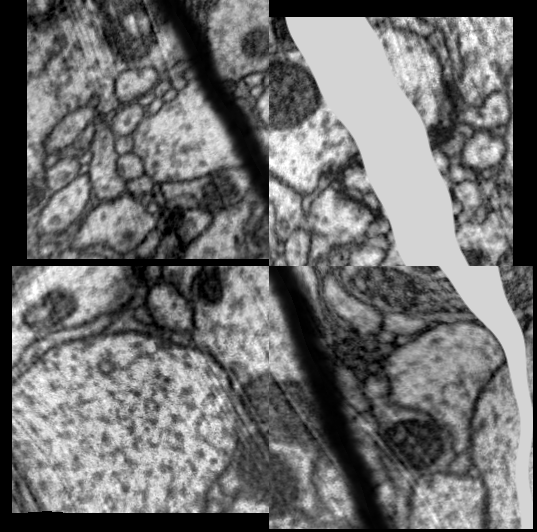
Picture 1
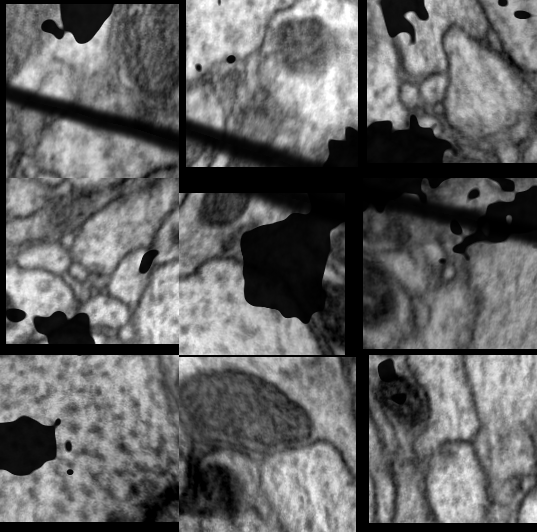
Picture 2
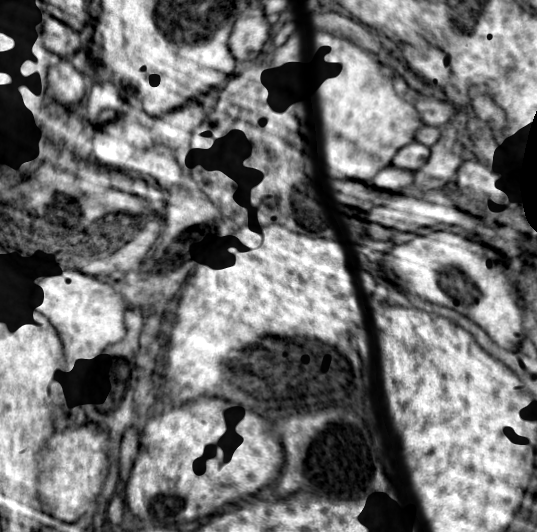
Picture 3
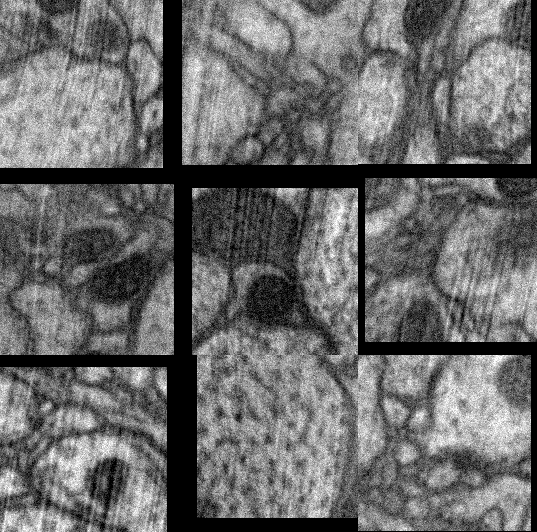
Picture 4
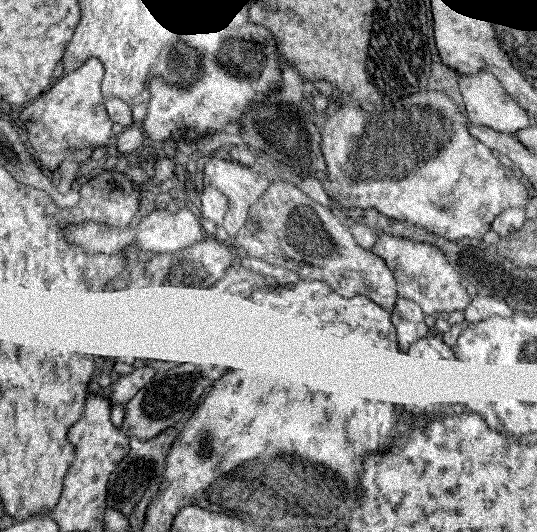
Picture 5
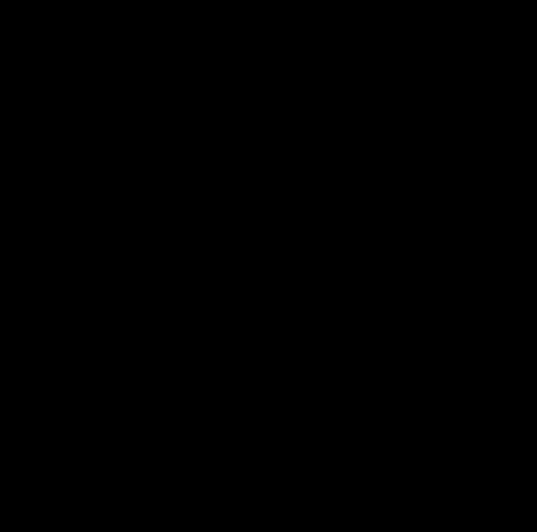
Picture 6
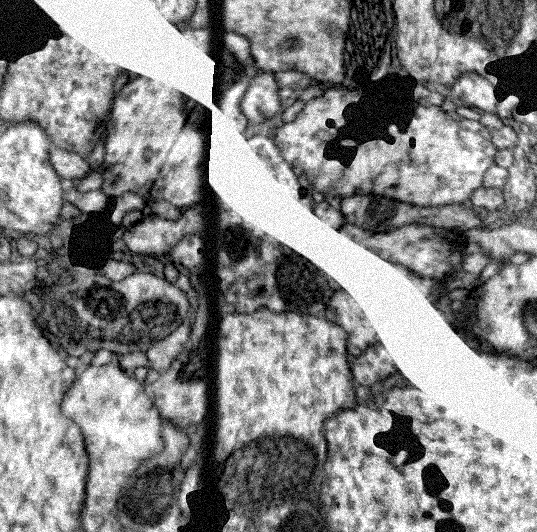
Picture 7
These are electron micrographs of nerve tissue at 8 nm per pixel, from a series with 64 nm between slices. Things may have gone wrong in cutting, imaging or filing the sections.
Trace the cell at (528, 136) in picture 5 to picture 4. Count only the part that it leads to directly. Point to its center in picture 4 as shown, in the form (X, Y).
(303, 73)

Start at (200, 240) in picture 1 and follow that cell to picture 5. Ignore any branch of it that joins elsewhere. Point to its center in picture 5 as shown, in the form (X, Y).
(408, 320)

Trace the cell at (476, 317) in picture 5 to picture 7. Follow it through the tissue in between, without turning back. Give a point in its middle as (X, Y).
(499, 242)

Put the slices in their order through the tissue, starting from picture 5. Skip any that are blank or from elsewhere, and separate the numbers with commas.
5, 2, 4, 7, 3, 1

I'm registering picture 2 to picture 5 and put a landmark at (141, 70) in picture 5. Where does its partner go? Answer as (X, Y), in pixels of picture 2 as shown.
(403, 45)

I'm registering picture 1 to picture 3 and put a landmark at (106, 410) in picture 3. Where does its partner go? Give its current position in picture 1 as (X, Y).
(419, 466)

